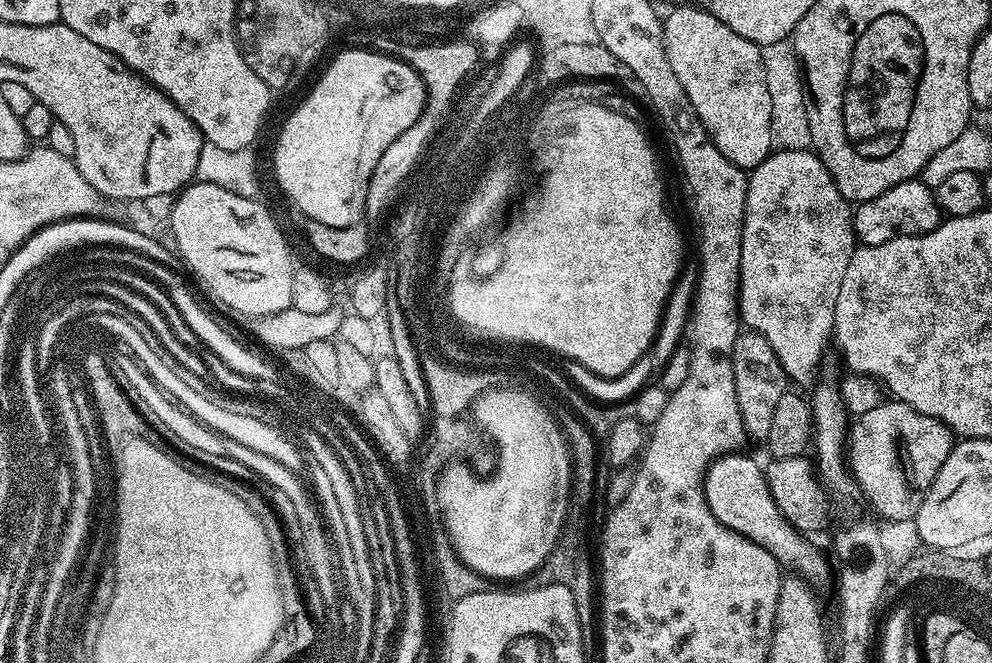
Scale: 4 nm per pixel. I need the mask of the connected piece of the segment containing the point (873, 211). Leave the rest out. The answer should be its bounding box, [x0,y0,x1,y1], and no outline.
[854,178,942,248]

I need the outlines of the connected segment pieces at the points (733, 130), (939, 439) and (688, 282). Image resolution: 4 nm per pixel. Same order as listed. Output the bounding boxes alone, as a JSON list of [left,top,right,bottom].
[[663,8,773,170],[846,398,954,521],[564,262,700,402]]

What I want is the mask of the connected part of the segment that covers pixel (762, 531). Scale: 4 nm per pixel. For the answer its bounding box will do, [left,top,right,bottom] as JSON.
[704,454,834,587]

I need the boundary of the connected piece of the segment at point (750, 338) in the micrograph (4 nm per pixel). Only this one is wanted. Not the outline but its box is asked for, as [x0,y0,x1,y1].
[734,331,790,442]

